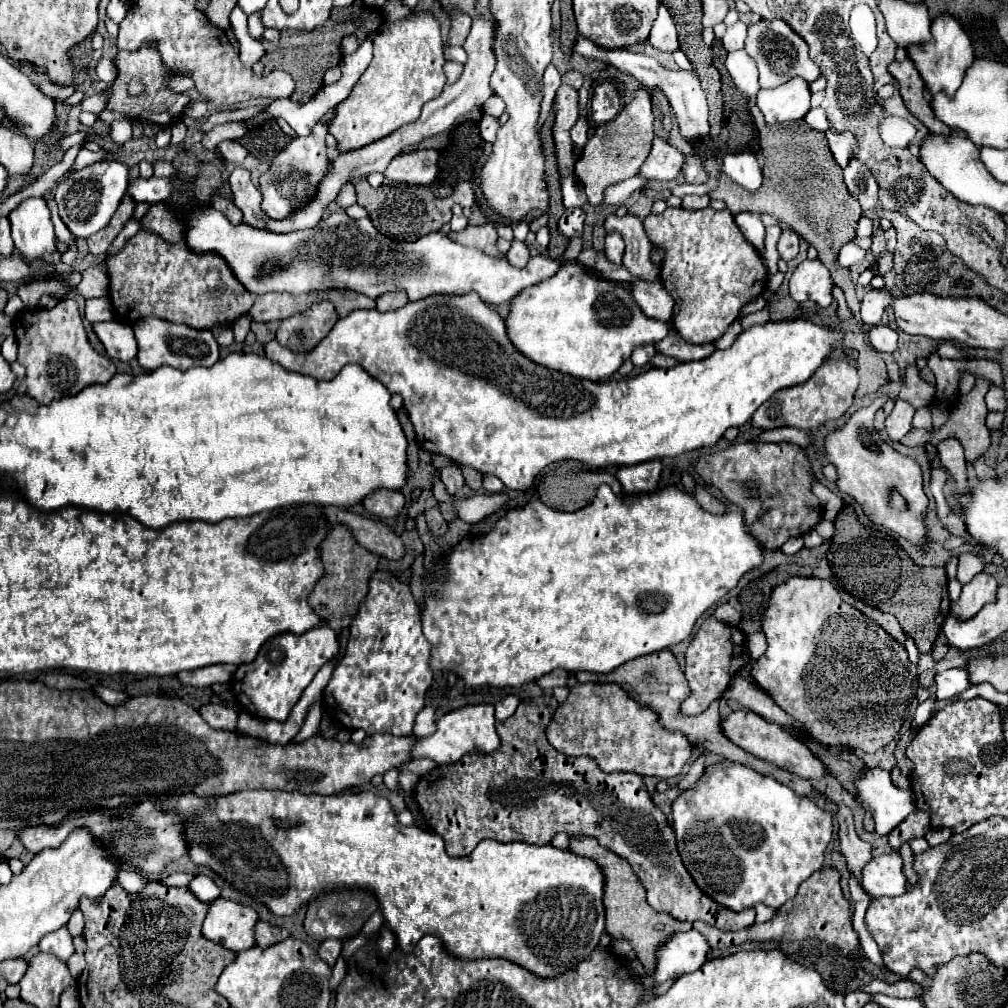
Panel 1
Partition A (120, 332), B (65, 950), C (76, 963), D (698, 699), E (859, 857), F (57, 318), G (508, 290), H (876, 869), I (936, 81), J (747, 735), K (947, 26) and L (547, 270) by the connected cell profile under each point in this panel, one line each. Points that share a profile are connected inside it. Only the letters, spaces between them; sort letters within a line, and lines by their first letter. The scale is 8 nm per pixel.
A
B
C
D
E
F
G L
H
I K
J

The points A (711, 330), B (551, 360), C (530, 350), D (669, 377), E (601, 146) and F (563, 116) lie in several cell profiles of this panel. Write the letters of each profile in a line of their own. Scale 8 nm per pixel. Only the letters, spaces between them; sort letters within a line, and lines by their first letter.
A
B C
D
E
F

